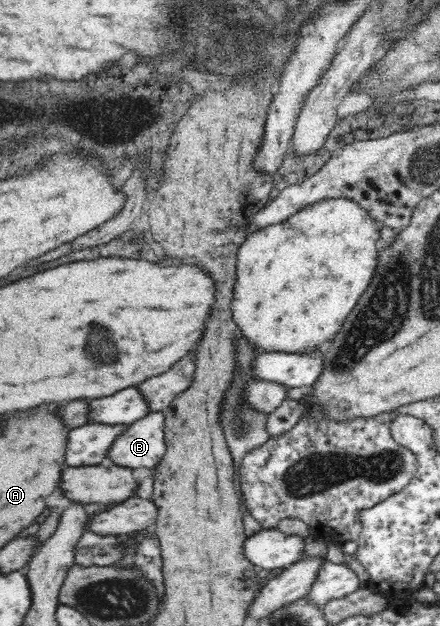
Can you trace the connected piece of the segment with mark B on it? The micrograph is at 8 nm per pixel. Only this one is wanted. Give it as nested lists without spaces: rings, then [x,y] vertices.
[[[162,411],[133,421],[113,440],[105,457],[126,469],[155,468],[165,454],[164,422]]]

